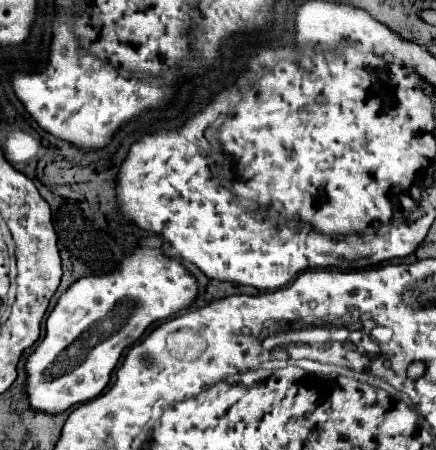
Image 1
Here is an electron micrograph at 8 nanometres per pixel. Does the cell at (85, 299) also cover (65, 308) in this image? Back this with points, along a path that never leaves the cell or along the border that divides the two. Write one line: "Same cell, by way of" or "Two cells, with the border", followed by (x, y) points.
Same cell, by way of (75, 301)

